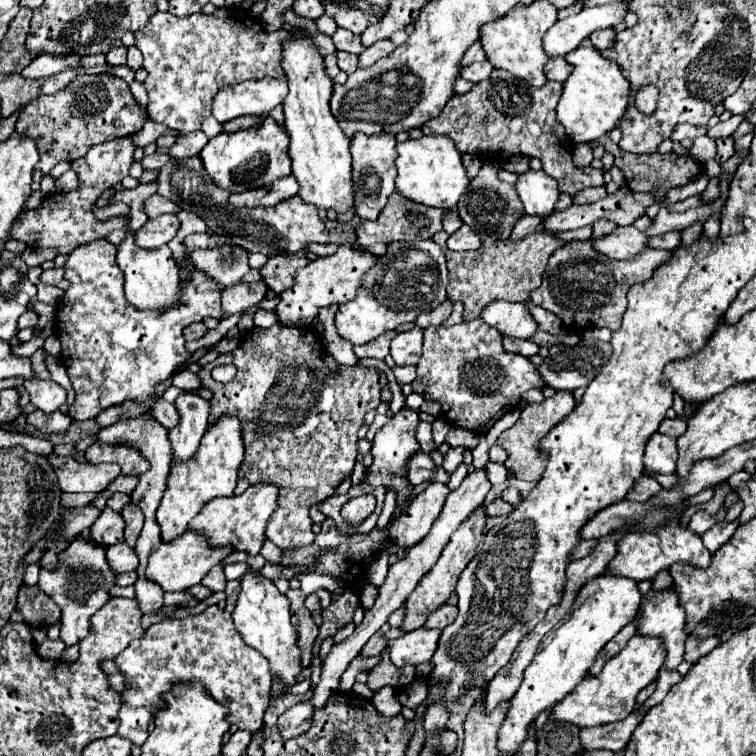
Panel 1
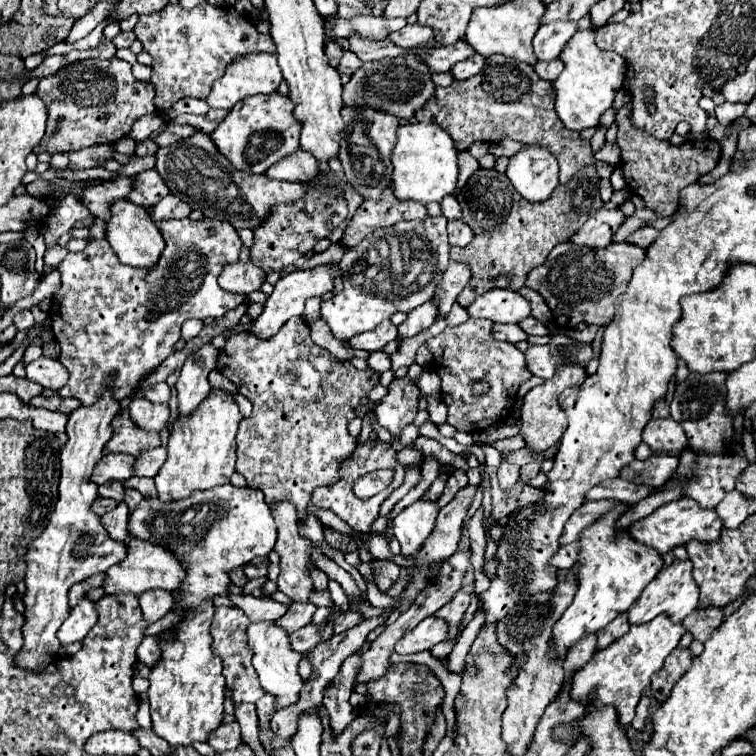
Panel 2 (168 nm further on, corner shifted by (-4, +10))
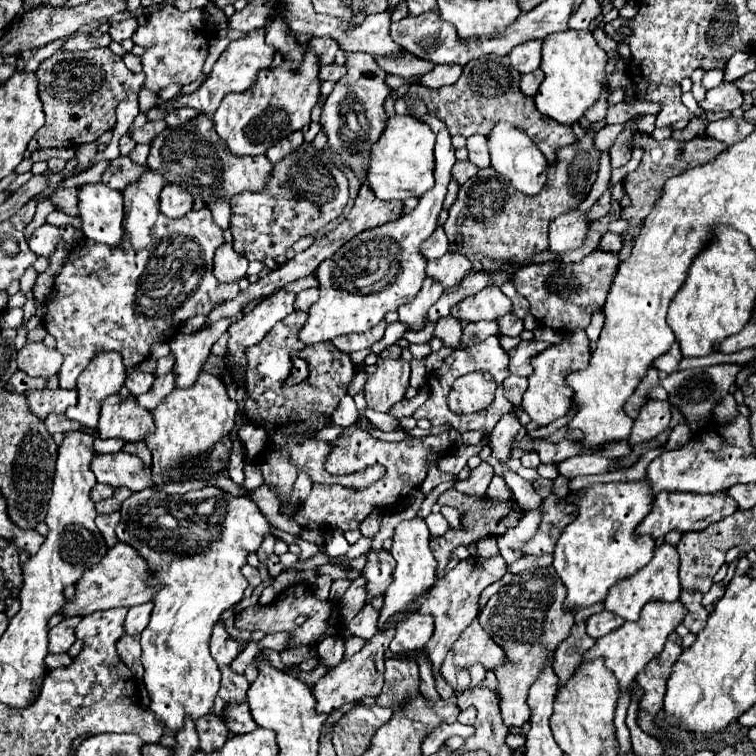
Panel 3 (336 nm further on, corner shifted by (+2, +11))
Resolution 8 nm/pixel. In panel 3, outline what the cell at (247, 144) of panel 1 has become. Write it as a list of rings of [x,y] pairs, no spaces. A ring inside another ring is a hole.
[[[306,47],[306,57],[302,57],[298,73],[290,73],[290,61],[282,61],[278,67],[262,69],[262,73],[258,73],[258,81],[246,89],[246,93],[230,93],[230,97],[226,97],[212,115],[216,131],[228,143],[230,153],[238,157],[262,155],[282,137],[308,125],[310,111],[320,97],[322,81],[318,79],[318,71],[318,55]]]

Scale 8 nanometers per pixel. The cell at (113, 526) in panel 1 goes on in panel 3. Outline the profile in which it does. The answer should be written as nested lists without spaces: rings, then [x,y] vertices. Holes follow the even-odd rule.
[[[110,513],[110,515],[98,515],[96,517],[96,527],[100,529],[100,533],[102,533],[108,547],[114,547],[118,543],[116,533],[114,533],[118,521],[120,521],[120,513]]]

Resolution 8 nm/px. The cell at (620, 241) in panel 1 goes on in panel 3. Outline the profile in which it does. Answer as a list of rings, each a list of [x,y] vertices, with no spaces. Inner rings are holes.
[[[570,211],[562,217],[556,217],[550,223],[550,235],[548,235],[548,251],[554,255],[560,255],[564,251],[578,249],[588,231],[588,221],[584,211]]]

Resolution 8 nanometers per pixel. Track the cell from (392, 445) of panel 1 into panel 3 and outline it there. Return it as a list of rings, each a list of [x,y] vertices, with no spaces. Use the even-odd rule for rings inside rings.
[[[378,359],[376,373],[366,381],[366,403],[374,411],[386,413],[394,403],[404,399],[410,381],[410,363],[404,359]]]

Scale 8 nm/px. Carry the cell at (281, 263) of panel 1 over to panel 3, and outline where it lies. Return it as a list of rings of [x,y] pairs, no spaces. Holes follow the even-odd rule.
[[[304,141],[294,153],[288,153],[278,165],[274,165],[274,173],[270,175],[270,185],[262,189],[262,193],[240,193],[230,201],[230,233],[234,249],[244,255],[248,261],[262,261],[266,257],[280,257],[290,249],[300,237],[312,235],[326,227],[332,219],[336,219],[348,203],[348,179],[344,171],[338,167],[338,161],[324,149],[314,149],[312,143]]]

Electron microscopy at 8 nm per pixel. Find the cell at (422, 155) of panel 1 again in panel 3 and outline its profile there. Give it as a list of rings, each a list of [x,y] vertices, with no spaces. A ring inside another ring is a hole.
[[[394,115],[388,119],[382,137],[370,147],[370,165],[366,179],[378,199],[420,197],[434,185],[434,133],[426,123],[412,115]]]

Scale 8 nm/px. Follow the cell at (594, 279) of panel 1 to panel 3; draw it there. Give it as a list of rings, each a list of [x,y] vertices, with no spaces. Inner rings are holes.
[[[594,251],[586,255],[580,263],[544,263],[544,265],[528,265],[518,269],[512,277],[512,285],[520,295],[524,295],[530,303],[530,313],[546,327],[556,329],[560,333],[586,329],[594,311],[602,311],[610,285],[618,271],[618,255],[606,251]]]

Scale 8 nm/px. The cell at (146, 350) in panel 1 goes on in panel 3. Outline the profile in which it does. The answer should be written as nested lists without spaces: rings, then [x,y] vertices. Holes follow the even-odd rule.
[[[146,169],[138,181],[130,183],[124,191],[124,239],[116,247],[98,245],[90,239],[80,239],[64,263],[62,271],[54,279],[54,287],[46,297],[44,327],[56,337],[56,349],[64,355],[60,367],[60,387],[74,389],[78,375],[90,363],[90,357],[98,351],[118,351],[124,357],[126,367],[138,367],[150,355],[150,345],[160,339],[170,339],[178,331],[178,323],[194,315],[208,315],[218,303],[234,299],[240,289],[238,283],[220,283],[212,273],[212,257],[218,245],[224,243],[222,229],[214,223],[208,207],[190,211],[178,219],[168,219],[158,209],[160,189],[166,179],[152,169]]]

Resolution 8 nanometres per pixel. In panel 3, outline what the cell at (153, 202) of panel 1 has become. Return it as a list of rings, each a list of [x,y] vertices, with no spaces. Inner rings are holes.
[[[120,155],[120,157],[112,159],[108,169],[102,173],[102,183],[108,185],[110,189],[122,191],[126,185],[130,185],[130,181],[136,181],[144,169],[146,167],[136,165],[130,157]]]

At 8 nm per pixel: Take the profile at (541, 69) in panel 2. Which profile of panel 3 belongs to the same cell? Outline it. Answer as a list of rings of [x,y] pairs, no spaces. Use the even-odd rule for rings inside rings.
[[[536,69],[534,73],[522,75],[522,79],[520,79],[520,93],[526,95],[526,97],[534,97],[536,89],[542,83],[542,77],[544,77],[544,73],[540,73],[540,69]]]

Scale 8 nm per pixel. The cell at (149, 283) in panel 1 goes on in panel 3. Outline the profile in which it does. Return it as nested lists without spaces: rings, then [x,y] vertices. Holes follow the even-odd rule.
[[[102,183],[78,185],[78,217],[82,221],[82,233],[88,239],[104,245],[118,245],[124,239],[124,205],[120,191],[112,191]]]

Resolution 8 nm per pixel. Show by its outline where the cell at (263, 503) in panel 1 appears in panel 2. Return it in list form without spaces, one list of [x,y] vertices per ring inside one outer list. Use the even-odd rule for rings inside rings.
[[[232,484],[214,486],[214,488],[202,490],[202,492],[198,490],[198,492],[194,492],[190,498],[186,498],[186,500],[168,502],[168,504],[158,502],[158,498],[144,498],[144,502],[140,502],[138,508],[136,508],[136,510],[132,512],[132,516],[130,516],[128,532],[130,532],[132,536],[136,536],[136,538],[150,540],[152,544],[160,544],[160,546],[164,546],[166,550],[170,550],[170,552],[174,552],[176,556],[182,558],[182,562],[184,562],[184,566],[186,566],[186,580],[184,580],[182,586],[180,586],[182,600],[176,604],[176,608],[190,608],[190,610],[192,610],[192,614],[176,626],[176,628],[178,628],[176,640],[174,640],[174,642],[164,642],[164,646],[162,646],[162,660],[160,660],[160,664],[156,664],[156,666],[152,668],[150,678],[148,678],[148,680],[150,680],[148,696],[150,696],[150,712],[152,712],[152,730],[154,730],[158,736],[162,736],[170,746],[192,746],[192,744],[198,742],[198,740],[200,740],[200,742],[208,742],[210,732],[216,730],[216,728],[222,724],[222,720],[224,720],[224,690],[226,690],[226,682],[224,682],[224,676],[222,676],[222,662],[220,662],[220,658],[212,656],[212,648],[210,648],[212,636],[210,636],[208,632],[210,632],[210,622],[212,622],[212,612],[214,612],[214,606],[212,606],[210,600],[212,600],[212,596],[216,596],[216,594],[220,594],[220,596],[226,596],[226,594],[228,594],[228,584],[230,584],[228,572],[230,572],[230,570],[248,564],[248,562],[250,562],[252,558],[256,558],[256,556],[268,556],[268,554],[272,552],[272,548],[274,548],[274,544],[276,544],[276,524],[274,524],[270,506],[264,502],[262,490],[252,490],[252,488],[248,488],[248,486],[238,488],[238,486],[232,486]]]

